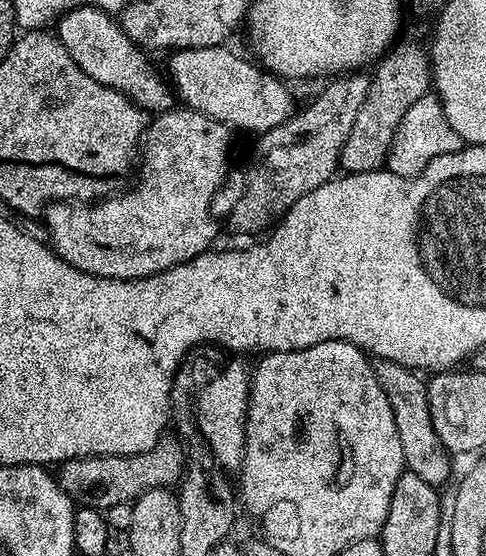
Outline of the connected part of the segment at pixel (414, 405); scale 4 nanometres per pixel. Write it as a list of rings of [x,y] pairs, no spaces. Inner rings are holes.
[[[387,360],[377,361],[374,369],[390,400],[394,422],[398,424],[398,440],[402,440],[402,456],[407,473],[422,476],[422,480],[426,480],[426,484],[431,486],[443,487],[443,482],[452,474],[454,458],[442,444],[438,432],[434,432],[434,420],[430,416],[428,403],[427,381],[417,371]]]

